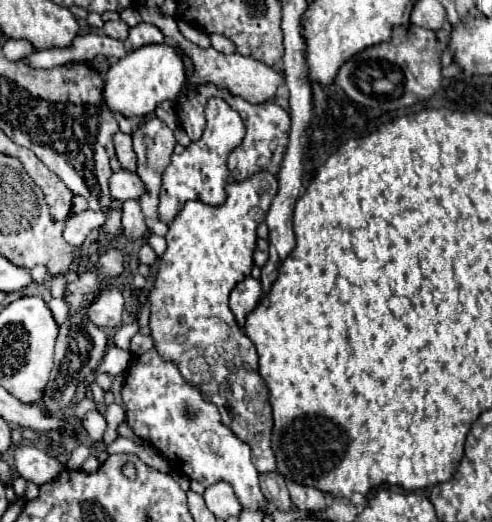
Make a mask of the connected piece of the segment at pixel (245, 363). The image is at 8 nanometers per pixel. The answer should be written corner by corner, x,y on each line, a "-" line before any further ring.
258,172
244,182
226,186
228,198
222,206
204,206
200,200
190,200
182,212
170,224
166,234
166,252
160,256
160,264
154,270
154,284
150,290
150,336
154,340
154,350
178,366
184,380
198,388
206,402
218,406
222,424
228,426
242,442
252,448
252,462
258,472
274,472
274,452
270,450
270,430
272,430
272,406
268,402
268,390
258,374
258,356
254,344
242,328
228,306
228,296
232,288
246,276
254,266
252,254
256,248
256,228
264,222
266,212
278,192
278,178
268,172

